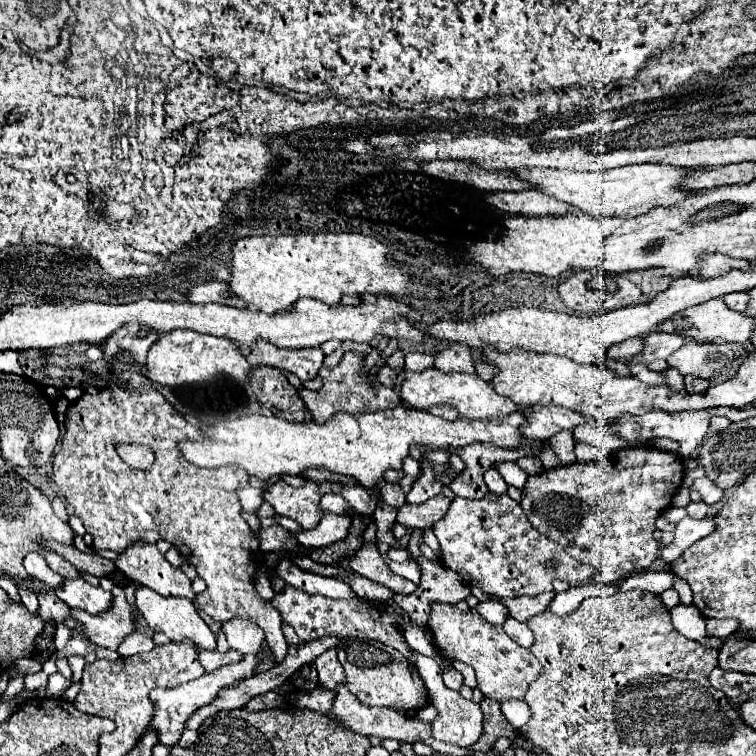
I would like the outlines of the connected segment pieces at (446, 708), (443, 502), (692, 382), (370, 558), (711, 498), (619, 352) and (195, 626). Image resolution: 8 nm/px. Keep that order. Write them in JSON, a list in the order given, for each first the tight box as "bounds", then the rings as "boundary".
[{"bounds":[413,651,483,748],"boundary":[[[417,651],[413,655],[413,659],[415,659],[415,665],[417,665],[417,671],[419,671],[421,679],[427,685],[429,701],[439,711],[437,717],[431,721],[431,735],[433,735],[433,739],[439,739],[439,741],[445,741],[445,743],[451,743],[463,748],[469,748],[477,743],[477,739],[481,737],[481,731],[483,731],[483,727],[481,727],[483,715],[481,715],[479,705],[475,701],[465,699],[459,691],[453,691],[453,689],[449,689],[443,683],[443,671],[439,669],[437,661],[433,661],[431,657],[425,657],[425,655],[417,653]]]},{"bounds":[397,493,451,548],"boundary":[[[443,493],[431,497],[429,501],[421,503],[421,505],[405,503],[403,507],[399,507],[397,521],[401,525],[405,525],[409,529],[409,533],[397,541],[398,548],[407,548],[411,534],[415,529],[425,529],[425,527],[431,527],[437,521],[441,521],[447,515],[449,507],[451,507],[451,499],[447,499]]]},{"bounds":[685,377,709,393],"boundary":[[[689,377],[689,379],[685,379],[685,389],[687,389],[687,393],[703,393],[705,389],[709,389],[709,383],[703,379],[697,379],[697,377]]]},{"bounds":[351,543,417,595],"boundary":[[[365,543],[365,545],[355,553],[355,557],[351,559],[351,567],[353,567],[359,575],[363,575],[363,577],[367,577],[367,579],[371,579],[371,581],[375,581],[375,583],[381,583],[381,585],[389,587],[389,589],[395,591],[395,593],[409,595],[409,593],[413,593],[413,591],[417,589],[415,583],[411,583],[411,581],[395,575],[395,573],[387,567],[387,563],[385,563],[383,557],[379,555],[375,543]]]},{"bounds":[691,477,723,505],"boundary":[[[707,477],[695,479],[693,485],[691,485],[691,489],[699,491],[701,497],[703,497],[703,501],[705,501],[707,505],[713,505],[713,503],[717,503],[717,501],[723,497],[723,491],[721,491],[711,479],[707,479]]]},{"bounds":[607,339,641,361],"boundary":[[[625,339],[613,347],[609,347],[607,357],[615,359],[615,361],[625,361],[633,355],[637,355],[641,351],[641,339]]]},{"bounds":[135,587,215,651],"boundary":[[[137,587],[135,597],[137,597],[135,605],[137,605],[139,613],[145,617],[147,625],[153,631],[165,633],[175,643],[181,643],[183,639],[189,639],[197,649],[207,649],[207,651],[215,649],[215,635],[213,635],[213,631],[199,617],[195,605],[189,599],[185,599],[185,597],[161,597],[157,591],[153,591],[149,587]]]}]

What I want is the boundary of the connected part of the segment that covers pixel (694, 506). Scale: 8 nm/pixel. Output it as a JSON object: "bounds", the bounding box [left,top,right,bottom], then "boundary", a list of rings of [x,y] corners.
{"bounds":[685,501,709,519],"boundary":[[[699,501],[699,503],[689,503],[685,509],[687,509],[687,513],[689,513],[691,517],[695,517],[695,519],[703,519],[703,517],[709,515],[709,507],[707,507],[703,501]]]}

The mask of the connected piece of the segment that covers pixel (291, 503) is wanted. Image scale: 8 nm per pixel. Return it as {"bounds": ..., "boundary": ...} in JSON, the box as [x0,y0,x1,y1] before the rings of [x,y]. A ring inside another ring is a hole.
{"bounds":[265,481,325,529],"boundary":[[[277,481],[265,491],[265,499],[275,507],[279,515],[295,519],[303,529],[313,529],[317,519],[321,519],[325,513],[319,507],[319,485],[313,481],[299,489],[287,485],[285,481]]]}

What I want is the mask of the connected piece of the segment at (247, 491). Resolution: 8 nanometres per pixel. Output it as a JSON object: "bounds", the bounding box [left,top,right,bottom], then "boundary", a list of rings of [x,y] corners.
{"bounds":[237,487,263,513],"boundary":[[[241,487],[237,489],[237,495],[239,495],[239,501],[243,505],[243,511],[247,513],[257,513],[257,509],[261,507],[263,503],[263,489],[255,489],[255,487]]]}

